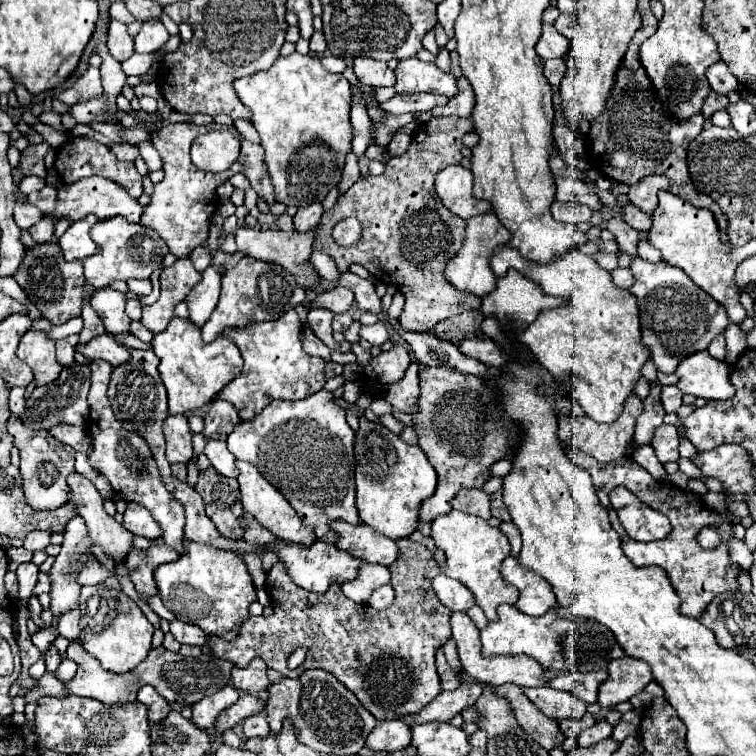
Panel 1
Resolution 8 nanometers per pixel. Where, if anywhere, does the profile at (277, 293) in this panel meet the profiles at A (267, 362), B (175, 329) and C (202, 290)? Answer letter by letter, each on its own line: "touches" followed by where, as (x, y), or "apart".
A: touches (256, 322)
B: touches (205, 340)
C: touches (217, 302)

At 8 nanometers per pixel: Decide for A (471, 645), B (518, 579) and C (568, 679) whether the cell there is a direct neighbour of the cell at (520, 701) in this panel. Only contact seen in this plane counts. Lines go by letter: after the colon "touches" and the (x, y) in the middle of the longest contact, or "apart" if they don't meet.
A: touches (509, 683)
B: apart
C: apart

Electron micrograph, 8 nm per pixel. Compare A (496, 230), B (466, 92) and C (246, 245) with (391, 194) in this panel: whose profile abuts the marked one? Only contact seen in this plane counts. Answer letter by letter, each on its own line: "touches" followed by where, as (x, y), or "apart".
A: touches (449, 260)
B: touches (452, 115)
C: touches (314, 238)

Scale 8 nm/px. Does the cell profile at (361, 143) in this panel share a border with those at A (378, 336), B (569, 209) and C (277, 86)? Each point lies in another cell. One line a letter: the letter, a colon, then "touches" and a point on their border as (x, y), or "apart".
A: apart
B: apart
C: touches (350, 123)

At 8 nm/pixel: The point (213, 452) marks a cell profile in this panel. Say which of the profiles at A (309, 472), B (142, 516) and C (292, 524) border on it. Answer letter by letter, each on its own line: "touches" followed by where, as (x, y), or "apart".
A: touches (230, 451)
B: apart
C: touches (237, 468)

